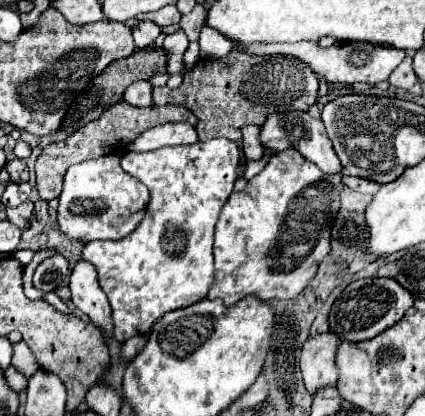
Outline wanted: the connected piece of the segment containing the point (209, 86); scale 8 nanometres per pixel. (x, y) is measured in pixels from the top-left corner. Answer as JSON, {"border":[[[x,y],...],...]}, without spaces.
{"border":[[[238,47],[226,57],[198,59],[198,63],[184,75],[182,85],[174,91],[166,85],[153,89],[154,105],[184,105],[198,117],[196,131],[202,141],[214,137],[240,141],[242,125],[262,125],[266,115],[278,111],[308,111],[316,97],[318,77],[304,61],[282,55],[250,55]]]}

